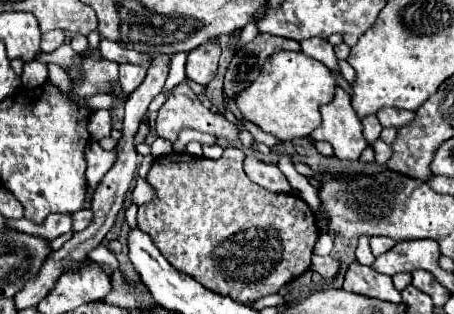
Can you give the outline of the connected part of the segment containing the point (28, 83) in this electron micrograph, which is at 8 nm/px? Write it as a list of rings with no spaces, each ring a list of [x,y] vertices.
[[[32,60],[32,62],[24,64],[20,78],[22,78],[22,84],[26,88],[36,88],[36,86],[40,86],[46,80],[46,76],[48,76],[46,64],[40,64],[40,62]]]

